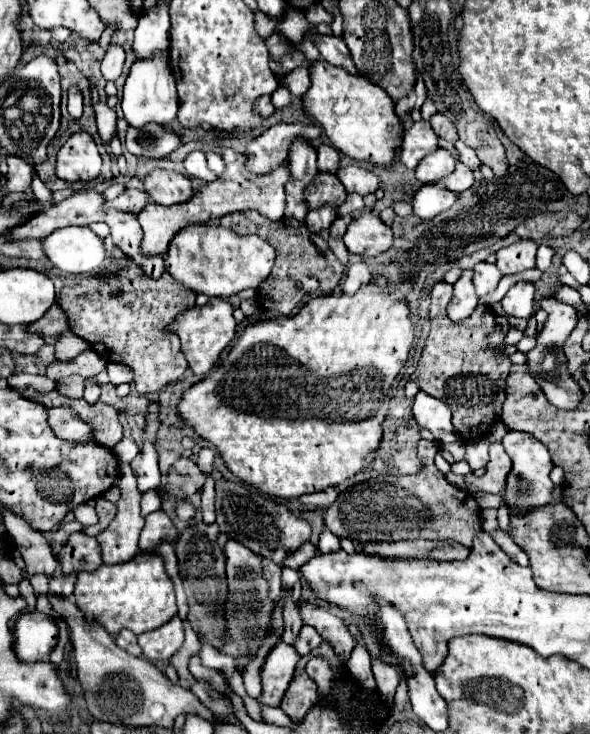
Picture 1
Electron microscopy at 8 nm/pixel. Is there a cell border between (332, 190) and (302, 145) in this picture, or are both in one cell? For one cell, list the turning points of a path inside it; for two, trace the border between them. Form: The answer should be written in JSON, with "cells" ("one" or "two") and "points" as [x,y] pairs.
{"cells":"two","points":[[308,211],[308,203],[305,202],[304,191],[308,189],[310,185],[312,185],[313,178],[316,178],[317,174],[320,172]]}

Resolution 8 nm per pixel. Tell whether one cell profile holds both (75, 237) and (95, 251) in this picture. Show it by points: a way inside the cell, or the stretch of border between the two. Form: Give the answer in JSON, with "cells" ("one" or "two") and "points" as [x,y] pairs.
{"cells":"one","points":[[85,247]]}

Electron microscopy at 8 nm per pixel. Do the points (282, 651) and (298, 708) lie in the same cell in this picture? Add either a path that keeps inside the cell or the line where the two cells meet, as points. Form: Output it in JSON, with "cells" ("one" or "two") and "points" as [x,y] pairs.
{"cells":"two","points":[[280,707],[281,700],[284,698],[285,692],[289,689],[290,683],[293,681],[295,670],[297,664],[299,663],[300,657]]}

